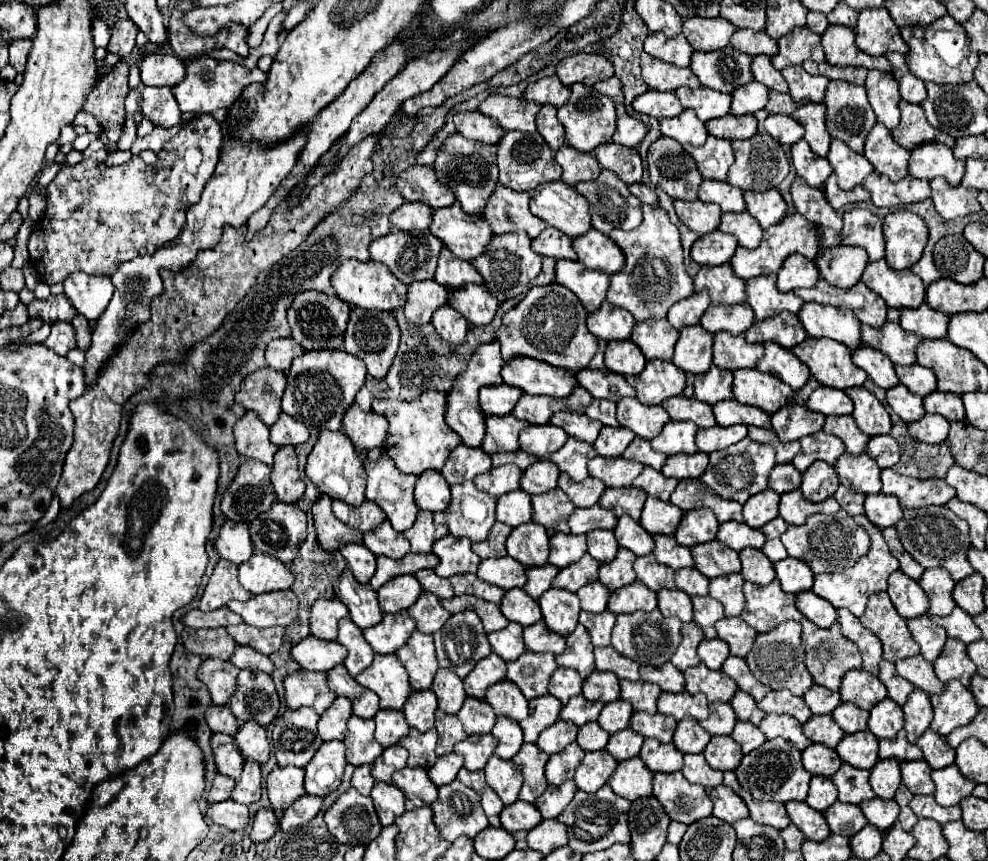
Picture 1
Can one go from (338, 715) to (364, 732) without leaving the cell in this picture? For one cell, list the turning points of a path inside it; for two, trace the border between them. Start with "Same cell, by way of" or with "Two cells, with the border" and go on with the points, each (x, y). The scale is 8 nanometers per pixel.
Two cells, with the border (343, 741), (343, 739), (346, 737), (348, 720), (353, 715)

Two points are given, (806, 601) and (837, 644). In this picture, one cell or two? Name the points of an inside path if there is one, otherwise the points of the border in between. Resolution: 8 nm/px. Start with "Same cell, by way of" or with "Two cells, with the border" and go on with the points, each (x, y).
Two cells, with the border (805, 617), (809, 621), (812, 621), (813, 625), (819, 626), (820, 628), (830, 628), (830, 626), (833, 626), (835, 623), (837, 623)

